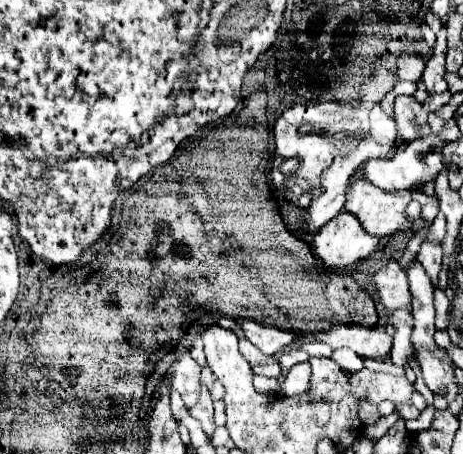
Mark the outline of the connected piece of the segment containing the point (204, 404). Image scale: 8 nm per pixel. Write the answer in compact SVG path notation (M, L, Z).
M200 385L200 401L194 407L190 407L188 411L192 417L196 417L202 423L204 433L210 437L216 429L216 423L214 423L214 405L212 405L212 397L210 397L208 387Z

